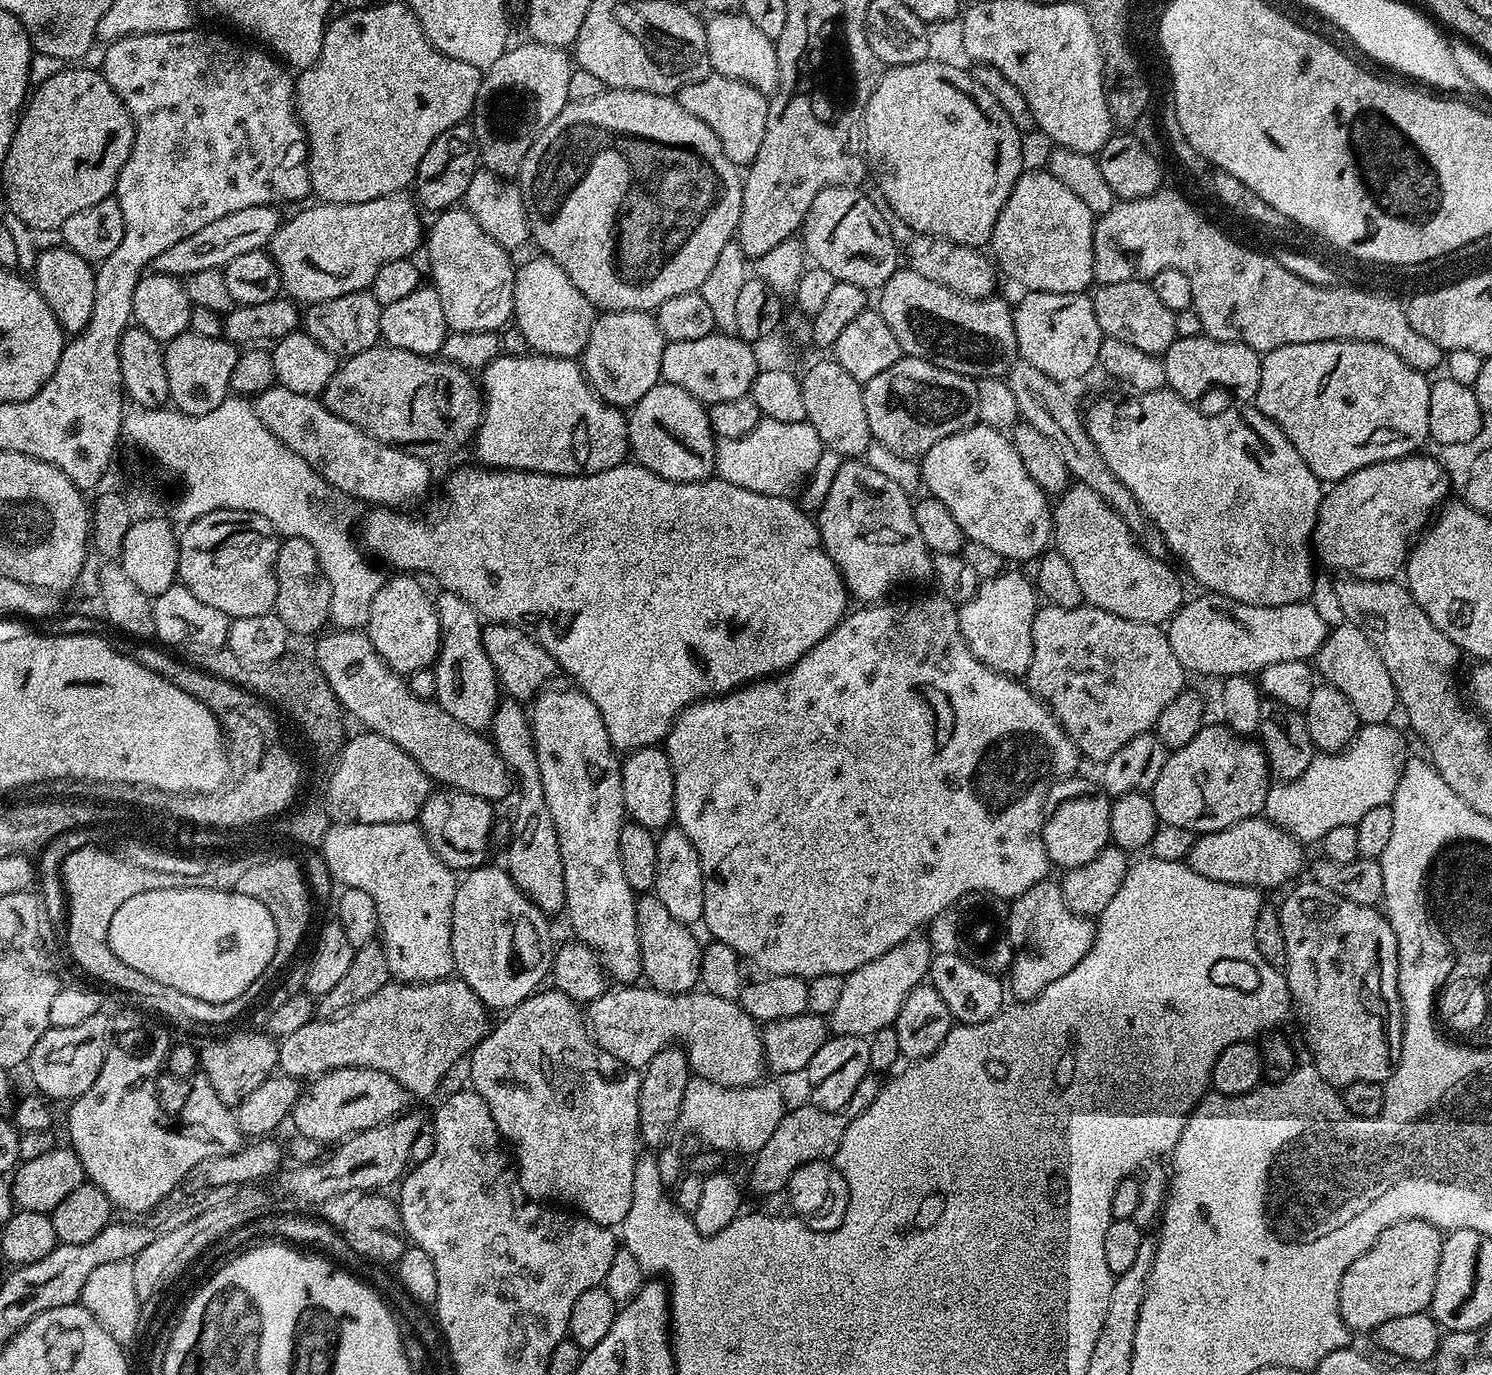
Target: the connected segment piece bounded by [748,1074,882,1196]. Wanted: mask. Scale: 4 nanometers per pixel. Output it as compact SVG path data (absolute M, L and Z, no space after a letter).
M869 1074L858 1082L858 1090L837 1112L827 1112L816 1107L811 1102L805 1102L801 1108L785 1111L781 1121L778 1122L774 1134L770 1135L766 1144L757 1152L752 1161L752 1173L748 1176L748 1184L760 1196L772 1196L775 1192L783 1193L788 1186L788 1179L806 1162L818 1162L819 1160L831 1161L836 1155L838 1146L842 1142L842 1134L858 1114L878 1098L882 1080L879 1075Z

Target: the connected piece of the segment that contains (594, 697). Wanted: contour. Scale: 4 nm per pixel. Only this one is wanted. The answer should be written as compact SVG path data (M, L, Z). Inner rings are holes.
M625 462L589 476L547 476L541 472L519 472L517 468L493 470L487 466L475 467L460 468L449 474L444 484L444 496L448 499L444 504L444 513L433 520L403 516L403 511L383 506L373 507L360 532L358 528L358 540L363 551L381 565L389 564L396 568L392 570L400 574L429 572L441 584L439 587L443 591L466 598L466 602L470 602L470 606L474 606L485 621L514 626L522 630L522 634L530 634L538 646L545 648L556 659L557 669L563 675L565 672L572 679L569 681L585 692L594 706L598 706L598 714L610 734L612 747L621 753L627 754L636 748L650 748L667 741L668 732L680 711L698 700L722 696L755 680L767 680L770 676L788 671L849 615L848 586L826 554L817 521L791 499L742 490L742 486L734 486L719 478L695 480L689 484L674 482L635 462Z

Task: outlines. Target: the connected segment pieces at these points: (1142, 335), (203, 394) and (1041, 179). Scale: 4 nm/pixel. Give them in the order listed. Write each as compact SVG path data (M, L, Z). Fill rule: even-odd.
M1149 281L1101 284L1091 293L1091 298L1094 302L1094 314L1098 317L1098 326L1107 338L1130 342L1130 346L1138 346L1138 350L1146 350L1155 356L1163 354L1178 339L1174 330L1176 313L1158 299L1158 294L1154 294Z
M191 330L167 341L164 346L164 365L171 405L184 416L190 417L201 417L220 406L229 397L239 353L237 345L223 337L207 338Z
M1025 170L1020 173L1014 190L1010 190L1010 198L1006 198L1006 206L1002 206L998 214L998 222L994 222L991 255L999 271L1003 275L1005 272L1014 283L1021 284L1021 289L1030 292L1082 292L1091 289L1094 284L1095 229L1094 213L1086 202L1082 202L1082 198L1078 198L1078 194L1074 194L1074 190L1062 186L1062 182L1046 170Z

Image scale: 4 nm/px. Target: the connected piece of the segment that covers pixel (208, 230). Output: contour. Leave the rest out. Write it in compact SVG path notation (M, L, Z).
M271 204L262 206L246 206L246 210L234 210L234 214L226 214L226 218L218 218L190 238L182 238L174 242L154 262L155 271L183 278L190 274L198 274L198 270L223 270L225 266L242 254L250 254L250 250L264 250L269 247L274 234L280 229L282 223L281 209Z

